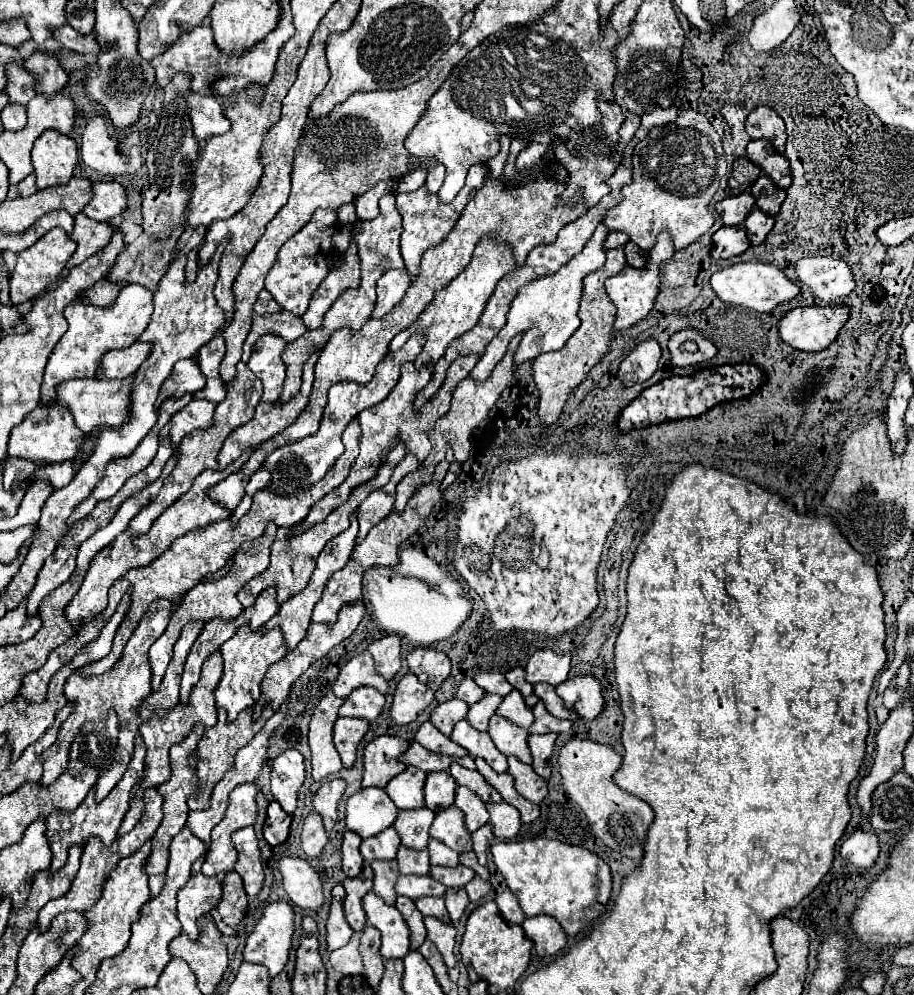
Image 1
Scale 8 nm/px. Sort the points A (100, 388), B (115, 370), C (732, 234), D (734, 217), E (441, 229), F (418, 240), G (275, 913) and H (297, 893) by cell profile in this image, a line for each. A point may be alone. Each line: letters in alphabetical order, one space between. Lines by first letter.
A
B
C
D
E F
G
H

